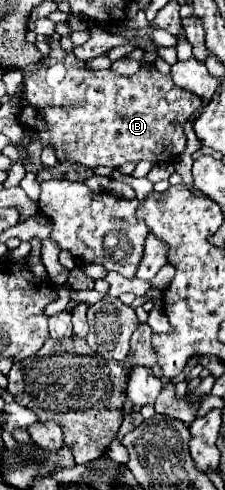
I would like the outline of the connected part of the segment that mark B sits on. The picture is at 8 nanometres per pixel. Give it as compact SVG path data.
M58 42L52 44L52 52L44 66L28 76L24 76L24 96L22 96L22 112L18 114L20 124L30 134L36 134L44 146L54 146L58 160L70 158L76 164L94 168L94 166L110 166L118 168L124 162L140 162L150 160L158 162L174 162L178 154L184 152L186 136L184 122L192 116L192 112L202 104L202 100L172 82L170 76L160 74L154 66L142 66L132 76L118 76L112 70L86 70L84 62L72 62L74 54L66 54Z

